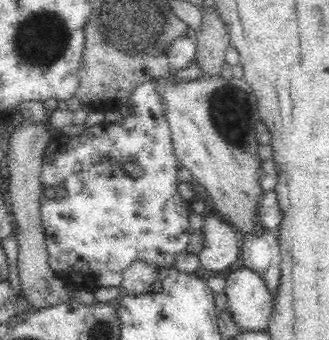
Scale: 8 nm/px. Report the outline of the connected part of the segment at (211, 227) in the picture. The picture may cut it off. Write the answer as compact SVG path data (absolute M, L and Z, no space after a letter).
M213 210L205 213L201 231L204 243L199 252L200 273L204 275L225 272L239 258L240 248L235 237L236 228Z

